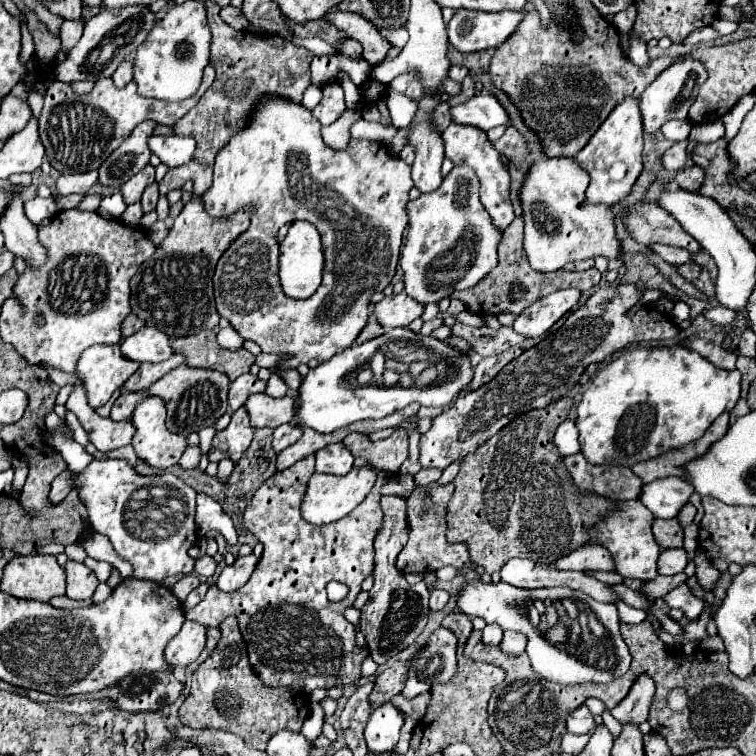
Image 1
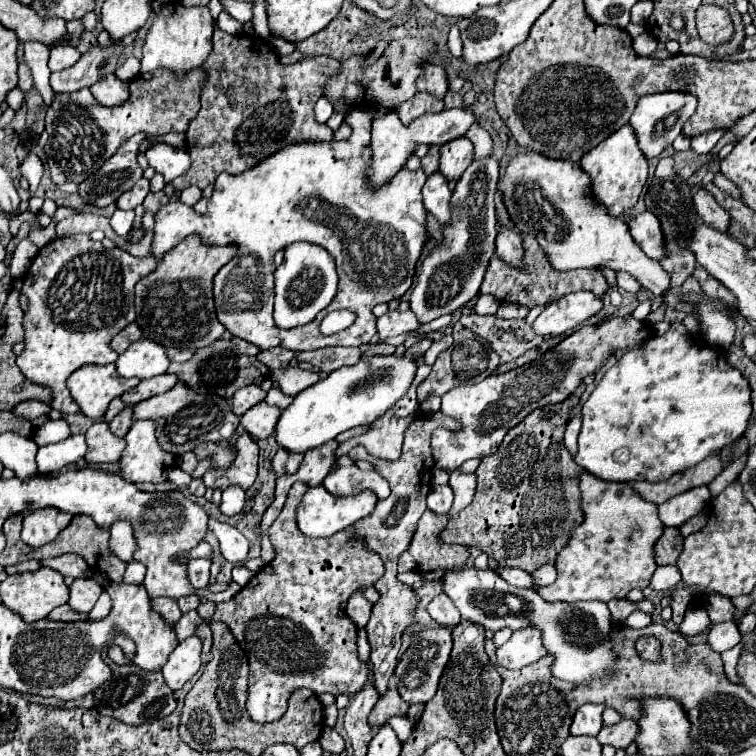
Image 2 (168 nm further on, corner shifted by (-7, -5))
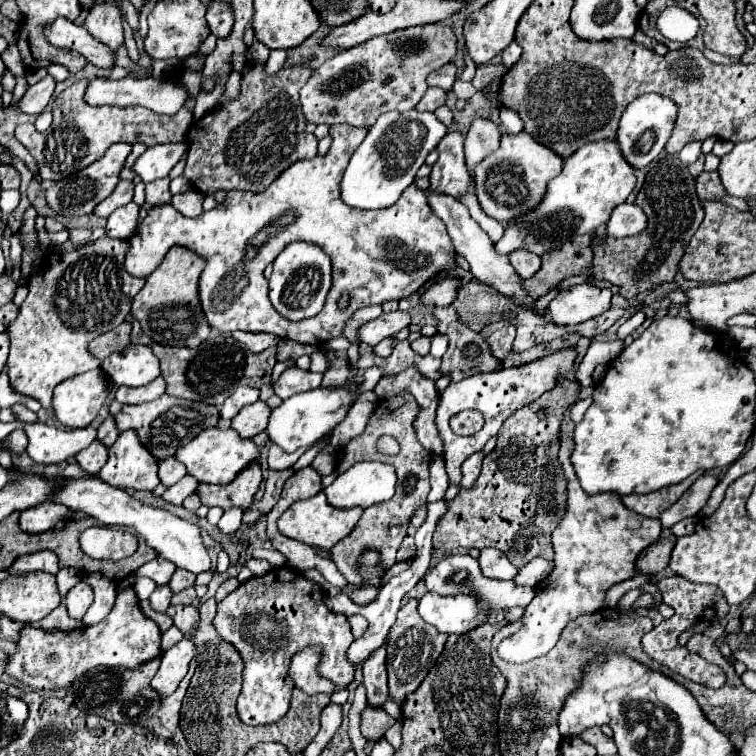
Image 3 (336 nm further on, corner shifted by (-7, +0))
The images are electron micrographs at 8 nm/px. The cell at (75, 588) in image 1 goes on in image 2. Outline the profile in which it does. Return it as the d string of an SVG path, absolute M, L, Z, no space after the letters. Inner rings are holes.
M76 578L74 584L70 586L68 604L72 610L88 614L94 608L100 594L102 594L102 586L98 582L88 580L88 578Z

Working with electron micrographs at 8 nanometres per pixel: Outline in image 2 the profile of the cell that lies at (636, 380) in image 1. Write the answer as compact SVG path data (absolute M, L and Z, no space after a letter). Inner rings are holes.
M674 322L664 336L652 336L642 346L626 350L594 388L582 414L582 432L574 456L580 468L608 482L660 482L696 466L746 432L752 414L750 386L748 380L728 364L722 352L694 342L684 324Z

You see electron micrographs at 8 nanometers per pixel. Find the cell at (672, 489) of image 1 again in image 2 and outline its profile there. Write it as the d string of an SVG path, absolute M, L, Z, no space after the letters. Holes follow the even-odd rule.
M708 486L692 488L680 496L674 496L672 500L658 506L658 516L664 526L682 526L688 518L700 514L708 502L710 502L710 490Z

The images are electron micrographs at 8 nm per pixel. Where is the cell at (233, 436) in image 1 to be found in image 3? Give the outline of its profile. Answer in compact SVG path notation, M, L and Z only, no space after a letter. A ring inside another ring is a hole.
M250 463L228 485L200 483L196 491L202 497L202 503L208 505L208 507L218 505L222 509L228 509L228 507L234 507L236 505L236 507L246 509L252 503L252 497L258 491L260 481L262 481L260 463Z

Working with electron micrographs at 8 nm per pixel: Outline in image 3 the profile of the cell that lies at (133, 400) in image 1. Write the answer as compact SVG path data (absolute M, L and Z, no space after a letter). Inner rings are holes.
M110 415L110 417L98 427L98 439L100 439L104 445L110 447L118 435L120 435L120 429L118 429L118 425L116 425L116 419Z

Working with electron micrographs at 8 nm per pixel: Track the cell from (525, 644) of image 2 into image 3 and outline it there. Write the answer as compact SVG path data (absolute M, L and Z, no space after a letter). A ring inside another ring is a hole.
M560 433L560 463L568 477L568 507L560 525L552 533L554 545L554 571L550 577L536 587L536 597L522 615L522 627L506 637L500 647L500 659L508 663L528 663L546 655L556 643L562 629L584 613L598 611L604 607L606 591L626 579L638 575L636 559L640 551L656 543L662 531L660 519L644 517L624 507L618 493L588 495L576 477L570 461L572 439Z

